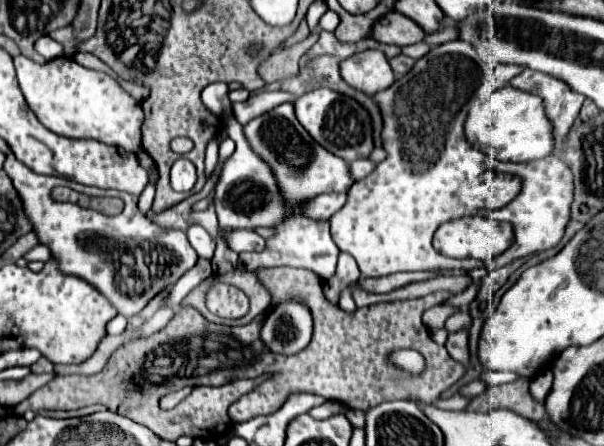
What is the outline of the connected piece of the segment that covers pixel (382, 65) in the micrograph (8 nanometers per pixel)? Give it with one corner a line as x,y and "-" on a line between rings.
367,49
345,59
341,63
341,77
367,95
375,95
395,81
387,55
377,49

